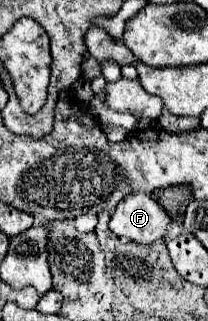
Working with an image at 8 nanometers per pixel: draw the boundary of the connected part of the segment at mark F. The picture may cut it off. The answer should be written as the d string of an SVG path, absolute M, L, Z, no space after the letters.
M137 193L123 197L115 207L109 229L117 237L127 237L141 245L151 245L153 241L161 241L171 217L163 211L163 207L151 199L151 195Z

